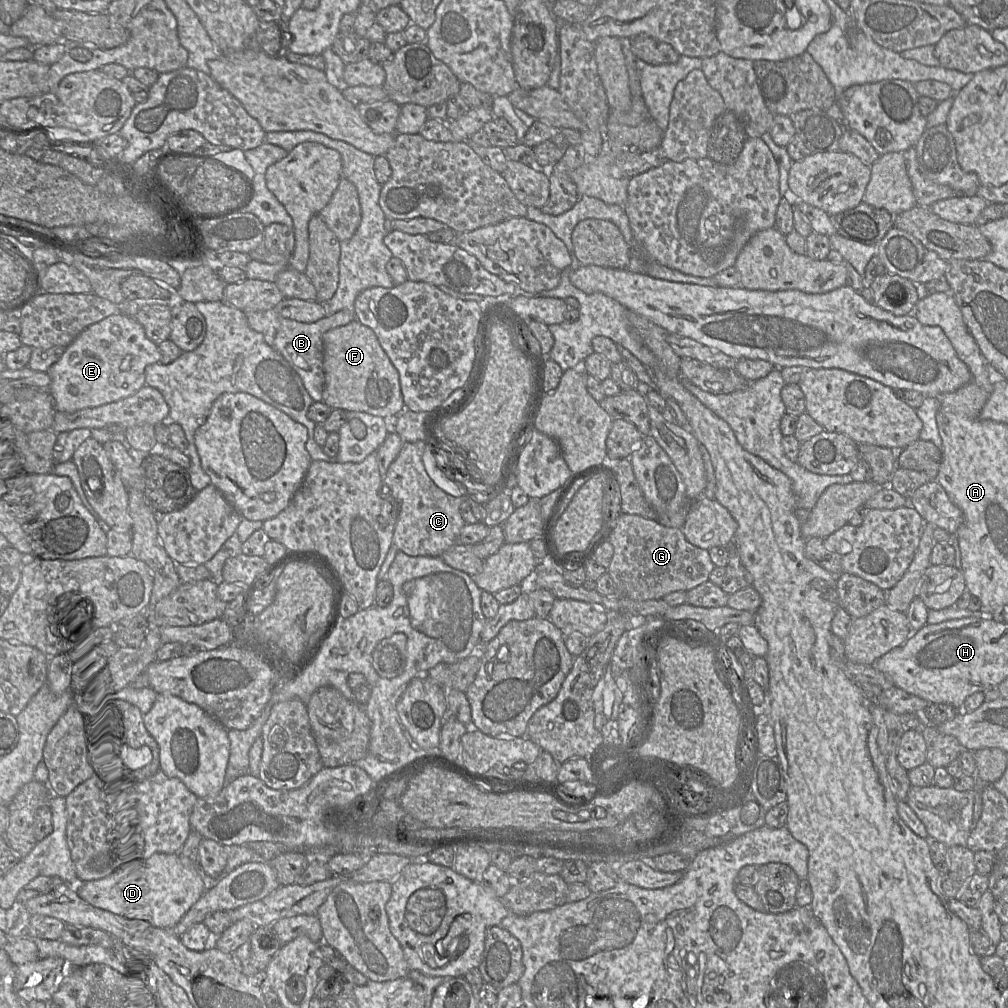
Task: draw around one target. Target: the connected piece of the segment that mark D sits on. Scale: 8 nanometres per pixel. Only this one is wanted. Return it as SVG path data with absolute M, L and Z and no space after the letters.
M156 854L138 862L119 867L107 876L75 887L80 898L94 907L158 928L173 928L208 888L209 880L198 865L189 863L179 854Z

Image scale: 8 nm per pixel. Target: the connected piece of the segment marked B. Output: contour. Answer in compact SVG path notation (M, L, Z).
M274 309L244 313L246 314L246 319L250 328L261 333L265 342L294 368L313 401L321 402L325 380L323 370L323 335L330 329L344 326L355 320L355 312L340 310L331 316L326 316L313 323L303 323L284 318Z

